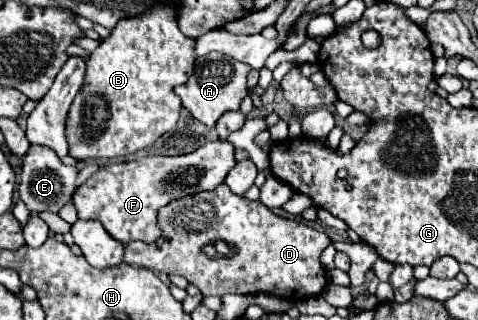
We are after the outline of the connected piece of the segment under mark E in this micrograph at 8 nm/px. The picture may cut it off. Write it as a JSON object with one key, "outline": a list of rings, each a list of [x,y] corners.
{"outline":[[[31,146],[23,160],[19,198],[25,202],[25,206],[33,214],[39,214],[43,210],[59,212],[59,208],[71,198],[71,194],[75,190],[75,178],[77,178],[77,170],[73,166],[61,164],[61,160],[53,154],[53,150],[45,148],[45,146]]]}

